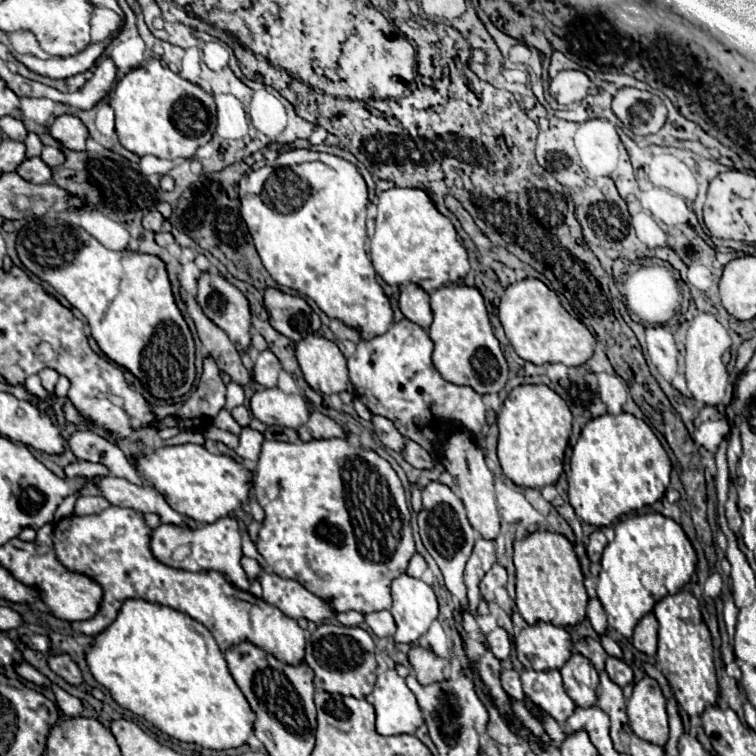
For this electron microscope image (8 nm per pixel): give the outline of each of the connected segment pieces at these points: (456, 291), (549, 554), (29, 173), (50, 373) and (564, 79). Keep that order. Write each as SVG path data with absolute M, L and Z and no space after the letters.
M444 286L432 292L430 306L434 322L428 336L434 342L432 364L440 376L452 384L470 386L478 394L498 394L508 380L508 364L494 338L480 292L468 286Z
M538 530L522 540L514 540L514 568L516 568L516 608L520 616L532 626L550 622L554 626L574 626L586 618L588 594L584 576L572 544L556 532Z
M40 158L24 160L24 164L20 164L20 168L16 172L32 184L46 184L52 180L52 170Z
M44 368L40 374L40 380L42 380L42 388L48 392L48 396L54 400L54 404L58 402L58 398L56 398L56 394L54 394L54 384L56 384L56 380L58 380L58 372L56 370L52 370L52 368Z
M564 70L550 80L550 94L558 104L580 102L590 88L590 80L584 72Z

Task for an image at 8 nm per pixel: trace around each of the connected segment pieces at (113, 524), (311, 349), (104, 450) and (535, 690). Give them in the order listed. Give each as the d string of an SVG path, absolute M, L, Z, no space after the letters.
M110 506L96 516L68 516L54 524L54 552L58 560L70 570L96 580L102 586L102 602L92 620L72 622L72 630L96 636L116 618L120 604L128 598L140 598L170 606L182 614L204 624L214 636L220 650L228 650L232 644L250 640L252 644L274 654L286 664L298 664L304 660L304 630L296 620L284 616L276 606L266 604L250 592L238 590L222 574L208 572L196 574L178 568L168 568L152 556L150 540L152 528L146 526L144 514L132 508Z
M310 334L296 344L296 360L306 382L322 394L340 394L350 390L346 358L336 342Z
M94 430L72 432L68 436L68 448L80 460L100 462L110 470L110 474L114 474L118 478L124 478L132 484L144 484L144 480L136 474L134 466L126 460L124 452L110 438L104 438Z
M528 670L522 674L522 686L526 696L544 712L548 712L558 724L564 724L568 716L572 716L576 704L572 704L572 698L566 694L558 670Z

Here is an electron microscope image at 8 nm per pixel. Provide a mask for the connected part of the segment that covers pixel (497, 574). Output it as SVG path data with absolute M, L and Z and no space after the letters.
M494 564L488 572L486 572L486 576L482 578L482 582L480 582L480 594L482 594L482 598L486 600L486 602L494 602L494 592L496 592L496 588L502 588L502 586L506 586L506 570L500 566L500 564Z

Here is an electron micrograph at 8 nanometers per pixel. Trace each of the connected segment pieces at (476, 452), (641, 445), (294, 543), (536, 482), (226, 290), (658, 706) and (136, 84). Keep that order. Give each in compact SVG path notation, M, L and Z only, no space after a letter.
M456 432L452 434L446 444L442 446L442 466L456 478L458 482L458 496L464 502L468 522L472 528L486 540L494 540L500 534L500 522L502 516L498 514L498 504L496 504L496 492L494 492L494 476L488 470L484 462L484 452L482 448L472 440L468 432Z
M632 414L598 416L584 428L574 446L568 474L568 498L576 516L592 526L610 526L618 516L642 510L660 500L670 484L670 458L644 420Z
M340 438L298 444L264 440L254 472L254 494L264 510L256 550L266 560L268 572L296 580L308 592L328 602L336 614L348 610L370 614L390 608L390 584L406 572L416 548L404 488L384 458Z
M544 384L516 386L504 400L502 412L498 416L498 428L500 466L516 486L542 490L544 486L558 482L572 432L572 414L556 392Z
M204 272L198 280L198 304L202 308L202 312L220 328L228 334L228 338L232 340L232 344L236 346L236 350L240 354L248 352L250 348L250 306L246 296L232 286L226 278L222 278L220 274L210 274Z
M644 676L634 684L634 692L628 700L628 720L638 738L658 746L668 742L666 700L656 680Z
M148 58L142 66L128 72L110 94L110 106L116 114L116 134L120 144L138 154L138 156L156 156L156 158L192 158L200 146L210 142L212 124L216 124L216 104L210 94L206 94L200 86L180 78L168 66L164 66L158 58Z

